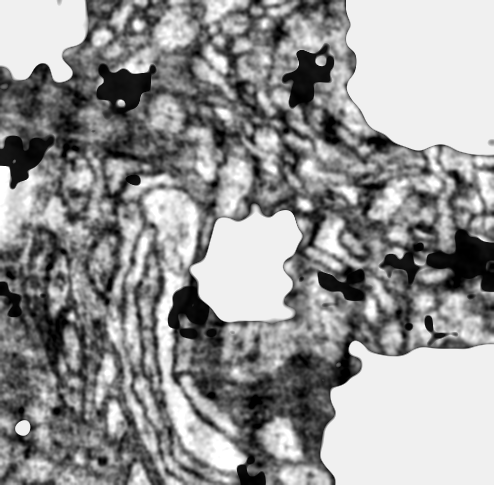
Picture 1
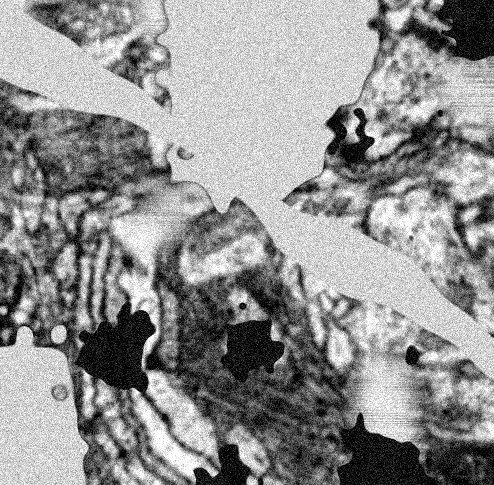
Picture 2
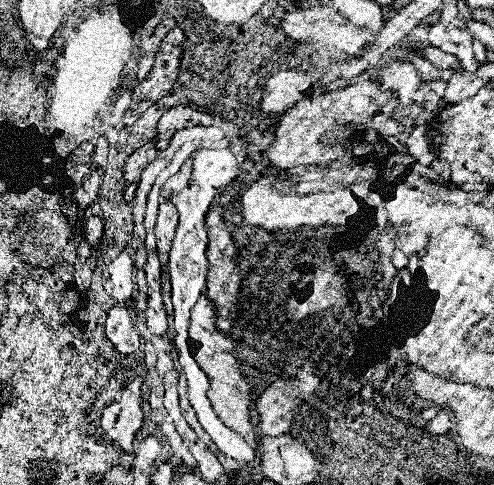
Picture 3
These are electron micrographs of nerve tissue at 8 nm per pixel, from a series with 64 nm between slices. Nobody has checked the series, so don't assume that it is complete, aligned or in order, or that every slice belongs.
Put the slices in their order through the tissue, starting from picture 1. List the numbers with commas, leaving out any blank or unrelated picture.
1, 2, 3

